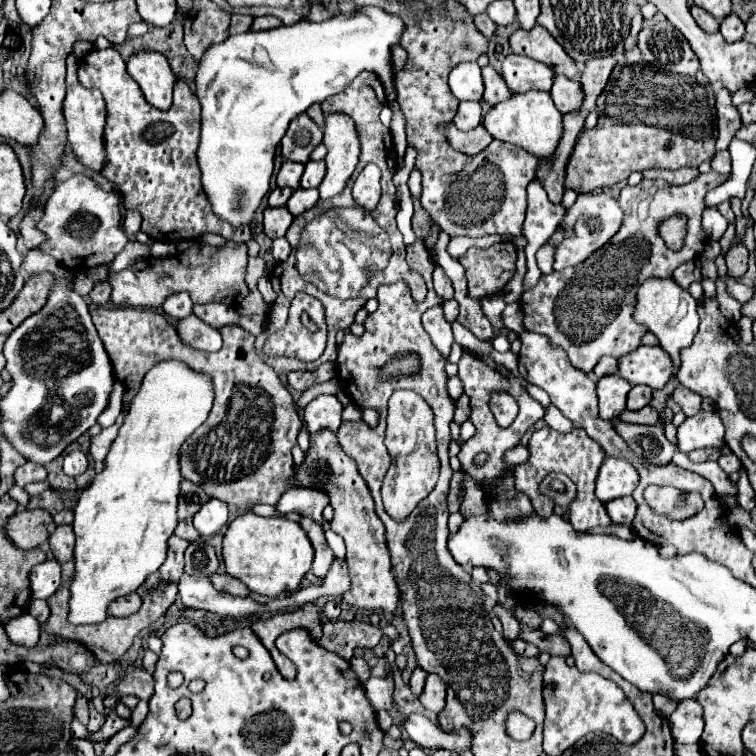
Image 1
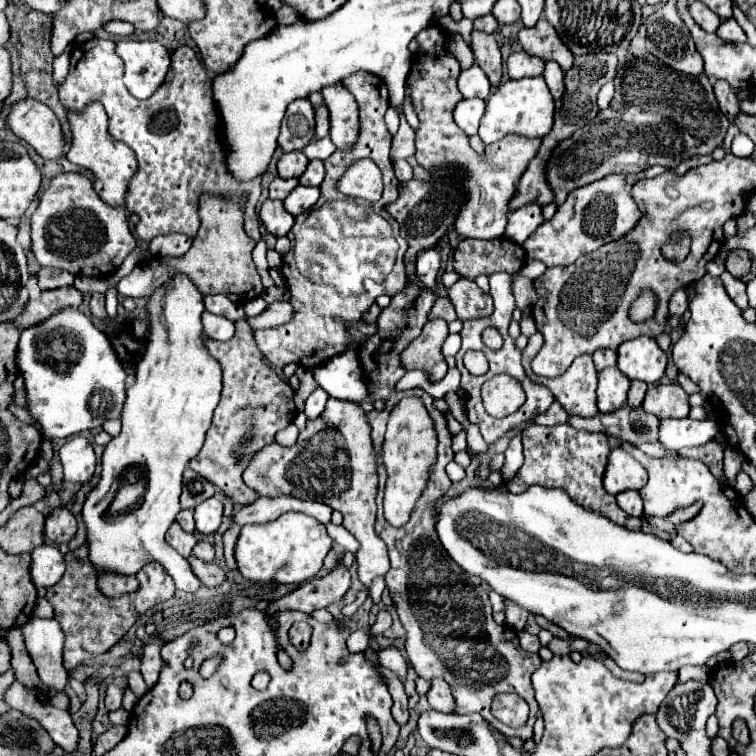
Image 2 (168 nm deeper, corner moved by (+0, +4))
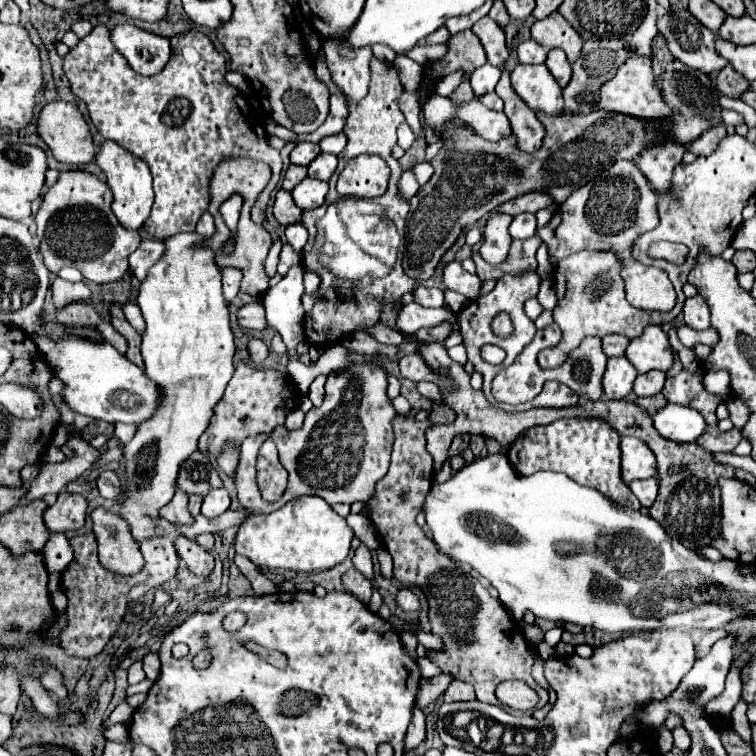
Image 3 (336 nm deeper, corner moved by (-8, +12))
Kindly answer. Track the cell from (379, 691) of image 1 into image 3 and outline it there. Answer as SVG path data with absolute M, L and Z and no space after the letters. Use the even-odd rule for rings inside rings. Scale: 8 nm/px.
M419 706L413 708L413 720L409 724L407 736L405 736L405 748L415 748L425 738L425 714Z

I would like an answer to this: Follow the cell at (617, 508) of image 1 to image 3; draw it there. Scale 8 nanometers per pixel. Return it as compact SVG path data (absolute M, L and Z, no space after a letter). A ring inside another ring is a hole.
M647 478L647 480L635 480L633 484L629 484L629 488L639 498L641 506L649 508L655 502L655 498L657 498L657 488L659 486L657 486L655 478Z

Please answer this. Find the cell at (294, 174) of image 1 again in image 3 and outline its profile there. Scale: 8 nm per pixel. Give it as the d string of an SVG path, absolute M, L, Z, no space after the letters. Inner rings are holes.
M299 142L293 152L291 152L291 164L299 164L299 166L309 166L313 162L313 158L319 154L319 144L313 142Z

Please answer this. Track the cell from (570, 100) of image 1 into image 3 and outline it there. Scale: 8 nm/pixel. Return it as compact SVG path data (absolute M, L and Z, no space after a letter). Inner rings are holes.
M551 50L547 56L547 68L551 70L551 74L555 76L555 80L559 82L561 88L565 88L571 80L571 64L565 58L563 50Z

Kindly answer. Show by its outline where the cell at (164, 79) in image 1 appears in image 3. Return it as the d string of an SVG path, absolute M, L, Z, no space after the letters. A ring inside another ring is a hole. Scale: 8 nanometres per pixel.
M133 24L115 26L111 42L127 58L129 66L143 76L159 74L171 56L169 38L151 34Z

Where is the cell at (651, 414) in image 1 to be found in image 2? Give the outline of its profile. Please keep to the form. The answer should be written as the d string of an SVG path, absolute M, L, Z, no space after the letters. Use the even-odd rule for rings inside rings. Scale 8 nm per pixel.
M657 384L647 390L643 410L657 418L685 418L691 410L689 396L679 384Z

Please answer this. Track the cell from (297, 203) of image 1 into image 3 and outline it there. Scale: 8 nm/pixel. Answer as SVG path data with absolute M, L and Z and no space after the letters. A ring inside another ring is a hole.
M305 178L293 188L293 200L301 210L311 210L317 208L325 202L327 194L327 182L317 180L317 178Z

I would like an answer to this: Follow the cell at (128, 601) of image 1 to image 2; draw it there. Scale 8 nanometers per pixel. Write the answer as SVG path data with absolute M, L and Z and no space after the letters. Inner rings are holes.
M101 572L97 586L105 596L117 598L121 594L135 592L139 588L139 582L135 576L117 576L113 572Z

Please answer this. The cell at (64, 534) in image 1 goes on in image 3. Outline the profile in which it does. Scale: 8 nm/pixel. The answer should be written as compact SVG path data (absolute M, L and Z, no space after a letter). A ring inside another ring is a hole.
M61 492L57 502L47 508L47 528L51 532L69 532L79 530L85 524L87 500L81 494Z

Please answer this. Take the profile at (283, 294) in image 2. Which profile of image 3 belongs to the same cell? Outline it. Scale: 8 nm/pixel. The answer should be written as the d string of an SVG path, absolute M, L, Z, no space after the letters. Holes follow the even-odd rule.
M303 268L304 271L304 278L303 283L305 287L305 294L311 294L315 292L320 284L320 278L317 276L316 272L309 270L308 268Z

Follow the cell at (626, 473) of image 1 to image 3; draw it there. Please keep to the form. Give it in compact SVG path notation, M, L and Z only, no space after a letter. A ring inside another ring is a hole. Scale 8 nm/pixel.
M621 438L621 478L625 484L657 474L655 454L639 438Z

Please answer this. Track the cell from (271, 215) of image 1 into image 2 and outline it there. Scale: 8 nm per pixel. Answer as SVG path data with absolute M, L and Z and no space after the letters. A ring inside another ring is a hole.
M265 200L259 216L273 236L287 236L293 228L293 216L283 208L281 200Z

